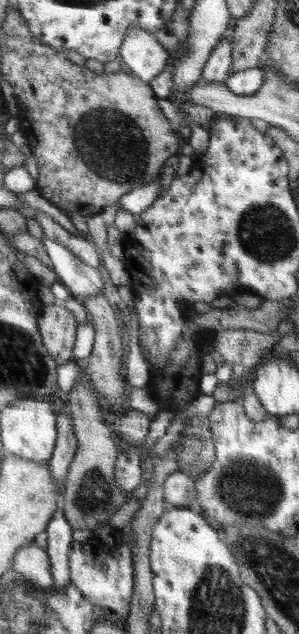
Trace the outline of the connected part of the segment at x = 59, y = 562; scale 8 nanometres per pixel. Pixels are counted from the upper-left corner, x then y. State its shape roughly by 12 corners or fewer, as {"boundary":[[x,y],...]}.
{"boundary":[[60,504],[45,530],[53,589],[71,582],[72,530]]}

